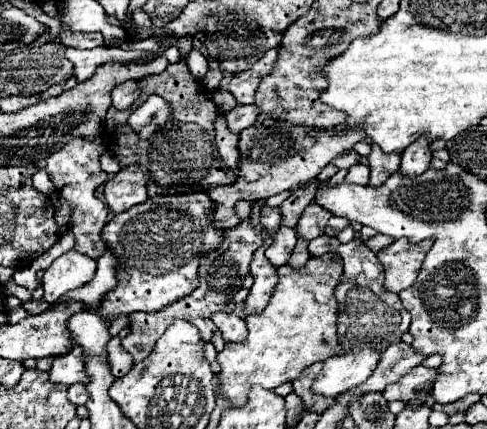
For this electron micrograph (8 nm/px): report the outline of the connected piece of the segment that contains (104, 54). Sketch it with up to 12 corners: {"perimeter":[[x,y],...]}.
{"perimeter":[[106,45],[80,51],[68,47],[66,57],[74,63],[76,79],[86,81],[102,63],[144,61],[155,53],[128,51]]}

